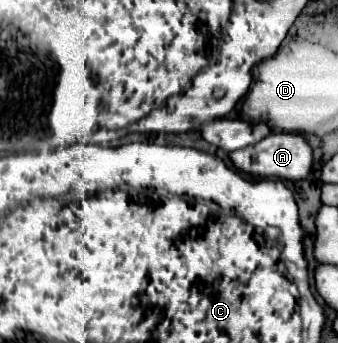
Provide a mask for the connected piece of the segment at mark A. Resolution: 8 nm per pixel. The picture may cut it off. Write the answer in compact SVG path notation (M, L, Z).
M276 132L268 138L264 138L264 142L258 142L256 146L238 150L230 154L232 164L242 170L248 172L252 176L262 176L262 178L282 178L282 180L302 180L312 172L312 164L314 164L314 152L312 146L308 144L304 134L298 132Z

